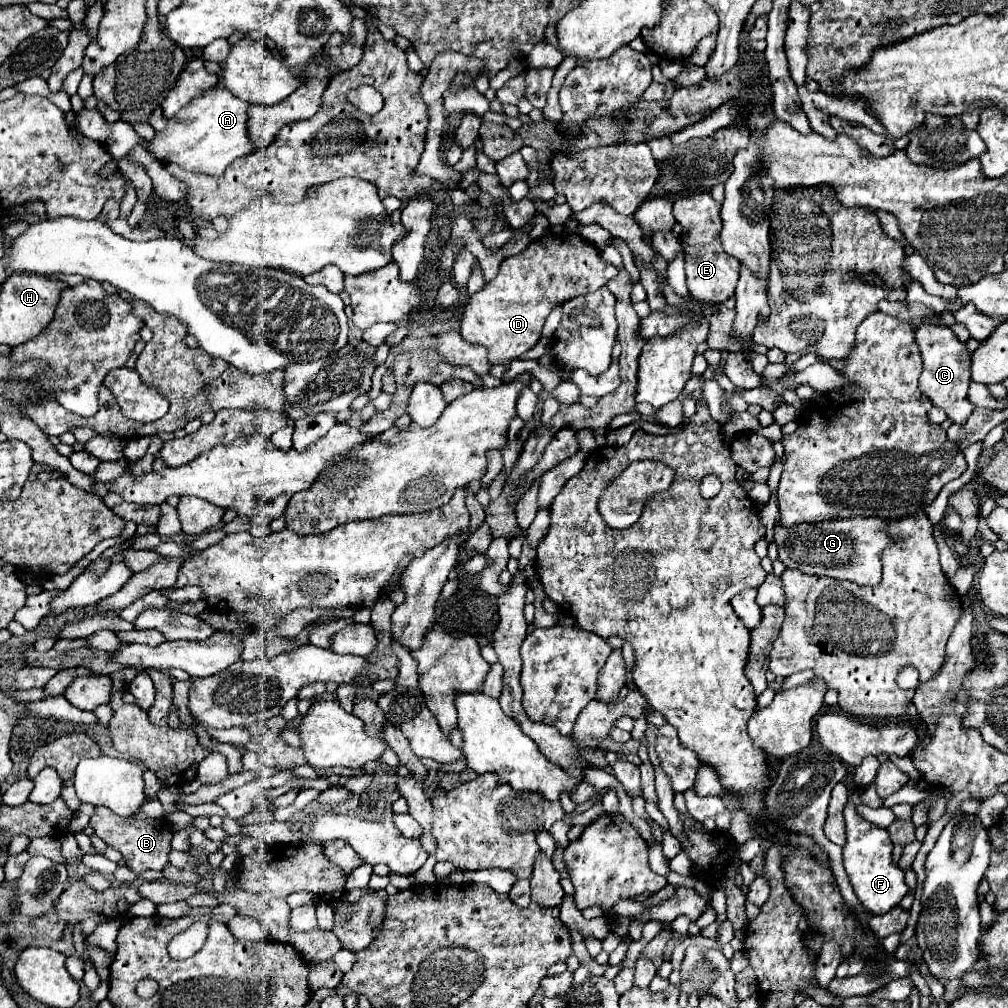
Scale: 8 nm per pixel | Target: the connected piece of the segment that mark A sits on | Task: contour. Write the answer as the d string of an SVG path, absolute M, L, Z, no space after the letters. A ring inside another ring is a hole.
M222 86L210 88L204 92L204 96L194 98L190 106L182 110L182 114L178 114L178 118L190 122L178 122L176 118L168 120L166 130L156 132L156 138L148 148L164 162L180 164L186 170L222 176L236 158L258 150L248 134L248 106L248 102L236 98Z

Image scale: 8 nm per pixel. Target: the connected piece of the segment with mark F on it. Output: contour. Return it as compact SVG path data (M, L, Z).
M848 798L844 806L844 820L846 820L846 844L842 850L844 850L844 868L850 878L850 884L868 912L884 914L890 908L898 906L908 892L904 872L896 864L892 864L892 840L884 828L866 822L856 812L852 798Z

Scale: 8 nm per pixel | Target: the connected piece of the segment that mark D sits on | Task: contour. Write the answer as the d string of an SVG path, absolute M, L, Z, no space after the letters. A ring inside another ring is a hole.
M550 232L534 240L524 252L506 258L500 264L498 276L468 300L462 308L460 334L470 344L486 346L488 360L494 364L508 364L540 340L544 320L556 304L596 292L616 274L618 270L606 264L596 246L586 242L580 234Z

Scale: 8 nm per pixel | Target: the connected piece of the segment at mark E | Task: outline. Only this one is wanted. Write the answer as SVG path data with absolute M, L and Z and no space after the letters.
M694 194L694 196L678 196L674 200L674 218L682 224L682 248L686 256L686 282L688 290L696 300L706 302L724 302L728 296L734 294L736 280L738 280L738 266L736 258L724 254L720 246L720 202L716 202L710 194Z

